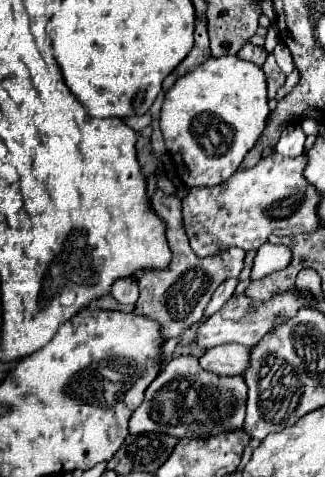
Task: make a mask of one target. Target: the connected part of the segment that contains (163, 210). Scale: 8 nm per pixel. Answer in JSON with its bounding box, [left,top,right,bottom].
[135,190,245,338]

